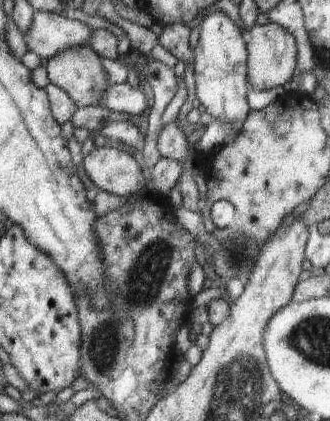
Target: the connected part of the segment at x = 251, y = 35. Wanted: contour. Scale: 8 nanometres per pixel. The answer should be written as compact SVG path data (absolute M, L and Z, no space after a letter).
M270 22L259 26L254 24L248 31L249 80L258 91L282 86L290 81L296 67L296 40L281 25Z

